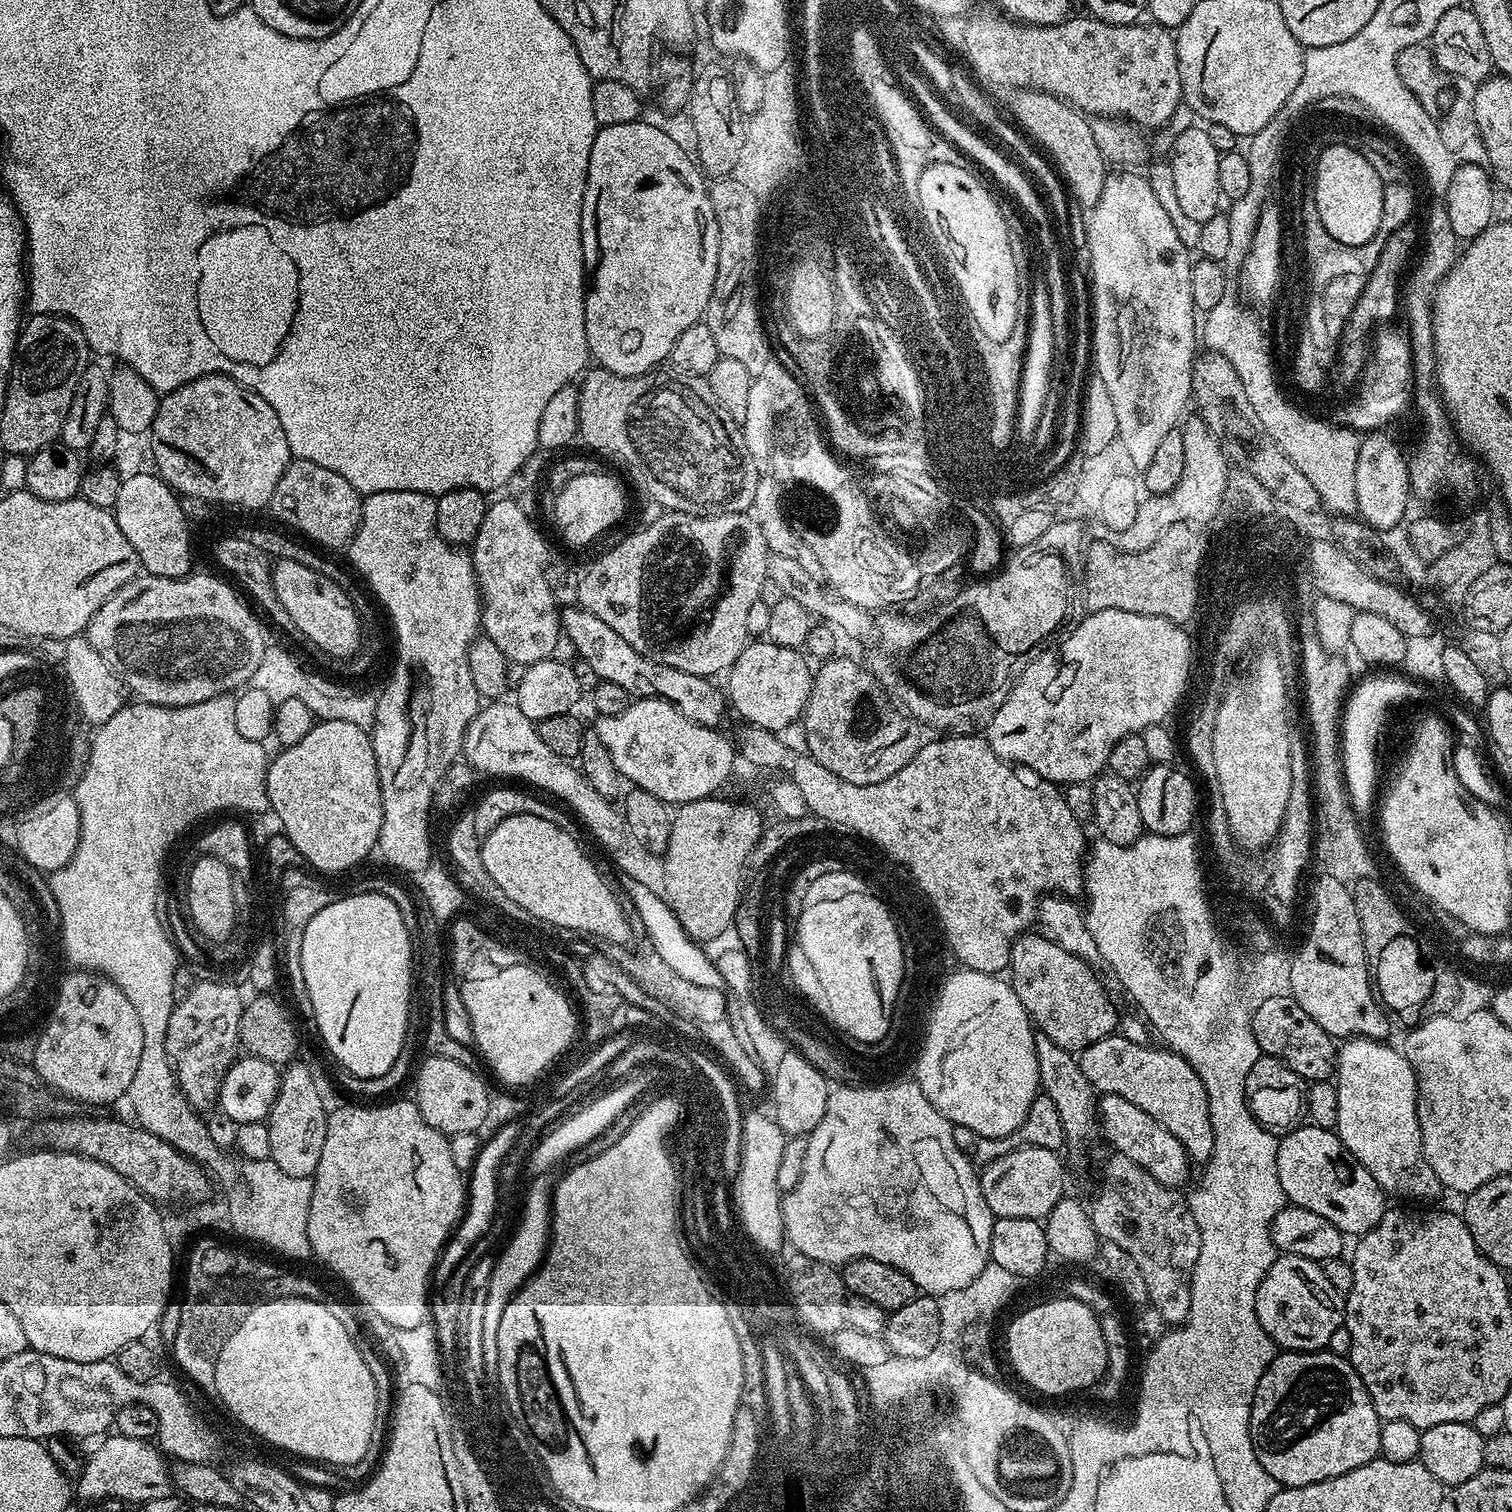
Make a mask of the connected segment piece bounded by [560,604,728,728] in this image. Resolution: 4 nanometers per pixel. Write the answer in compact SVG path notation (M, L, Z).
M573 604L561 609L560 626L561 631L573 640L577 657L588 664L599 681L615 682L628 692L629 697L635 699L668 700L684 717L698 725L706 725L708 728L720 726L724 712L727 713L728 703L725 693L721 689L719 691L711 679L688 674L677 667L646 658L640 651L634 650L616 630L607 626L606 622L579 605Z

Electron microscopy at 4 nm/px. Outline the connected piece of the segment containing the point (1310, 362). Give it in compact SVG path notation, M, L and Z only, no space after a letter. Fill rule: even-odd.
M1392 183L1385 185L1382 200L1382 219L1376 235L1368 244L1360 248L1347 248L1336 239L1330 237L1326 231L1326 226L1322 225L1322 220L1318 217L1318 208L1310 192L1305 193L1302 214L1306 225L1306 252L1308 252L1308 262L1310 262L1310 274L1312 274L1312 302L1314 302L1314 312L1318 324L1310 324L1310 332L1314 336L1308 336L1302 340L1300 350L1296 357L1296 380L1302 384L1301 393L1310 394L1318 391L1326 382L1326 376L1333 369L1336 356L1336 341L1339 341L1341 331L1345 322L1349 318L1350 310L1357 304L1363 288L1360 284L1354 284L1358 276L1362 273L1369 275L1371 267L1378 262L1378 256L1390 234L1398 230L1399 226L1409 223L1413 217L1416 200L1413 192L1407 187L1407 183ZM1328 308L1328 320L1324 320L1324 312Z

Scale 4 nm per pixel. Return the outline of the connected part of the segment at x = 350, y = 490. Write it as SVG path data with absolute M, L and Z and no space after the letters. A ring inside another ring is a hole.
M293 459L282 478L278 478L278 486L274 486L270 505L270 512L273 512L282 523L289 524L293 528L293 533L301 532L296 534L305 541L313 540L308 541L313 545L321 544L316 545L321 549L343 549L359 530L363 509L361 492L350 486L350 482L342 478L342 474L326 470L326 466L318 466L318 462L298 459Z

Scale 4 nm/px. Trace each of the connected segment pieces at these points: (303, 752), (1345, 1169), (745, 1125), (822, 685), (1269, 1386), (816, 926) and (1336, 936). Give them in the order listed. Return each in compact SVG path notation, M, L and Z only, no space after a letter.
M321 720L313 723L306 738L289 748L281 747L279 751L269 759L266 790L271 815L280 819L283 835L288 836L294 846L300 845L303 852L323 868L338 869L358 860L372 844L384 813L378 766L369 733L356 722Z
M1308 1122L1303 1126L1285 1131L1278 1140L1276 1161L1278 1162L1278 1182L1282 1182L1285 1201L1289 1205L1305 1207L1306 1210L1314 1211L1319 1217L1332 1222L1343 1234L1359 1238L1365 1232L1370 1231L1384 1216L1386 1211L1385 1191L1371 1177L1366 1166L1347 1149L1333 1129L1316 1128L1311 1122Z
M748 1112L742 1116L740 1164L730 1184L730 1196L734 1201L735 1215L742 1220L746 1234L758 1249L769 1254L786 1244L784 1201L778 1186L778 1166L782 1163L786 1137L784 1131L776 1125L775 1119L765 1112Z
M837 655L835 658L826 659L815 669L812 678L810 698L804 707L802 725L804 724L804 744L807 755L815 758L830 774L836 774L838 778L846 782L854 782L858 786L870 786L874 782L886 782L914 754L918 754L922 737L921 725L908 715L907 711L901 710L895 703L888 701L884 688L863 668L846 657Z
M1281 1351L1270 1362L1266 1374L1254 1390L1254 1402L1250 1410L1250 1438L1258 1454L1258 1462L1286 1488L1310 1486L1338 1474L1346 1474L1358 1466L1380 1456L1380 1415L1374 1410L1374 1402L1351 1360L1335 1356L1333 1352L1289 1352Z
M868 891L864 894L847 894L844 898L833 898L828 902L823 902L815 906L809 906L806 910L802 911L800 924L800 937L796 940L799 951L808 959L808 964L812 967L812 972L816 975L816 980L820 983L818 988L819 995L822 997L822 1003L828 1008L828 1018L833 1025L836 1024L848 1036L853 1036L856 1040L861 1040L865 1046L871 1046L878 1043L887 1035L891 1026L892 1012L895 1010L895 1002L898 998L900 990L900 983L904 978L904 958L903 946L899 938L899 931L896 928L895 918L892 916L892 909L880 898L879 895L873 894Z
M1321 875L1318 880L1312 888L1312 929L1296 956L1291 957L1290 995L1298 1002L1298 1006L1302 1006L1302 1010L1306 1010L1306 1014L1310 1014L1310 1018L1314 1018L1314 1022L1318 1022L1318 1026L1322 1026L1322 1030L1334 1038L1364 1036L1366 1039L1383 1041L1390 1020L1374 991L1352 888L1337 877Z

